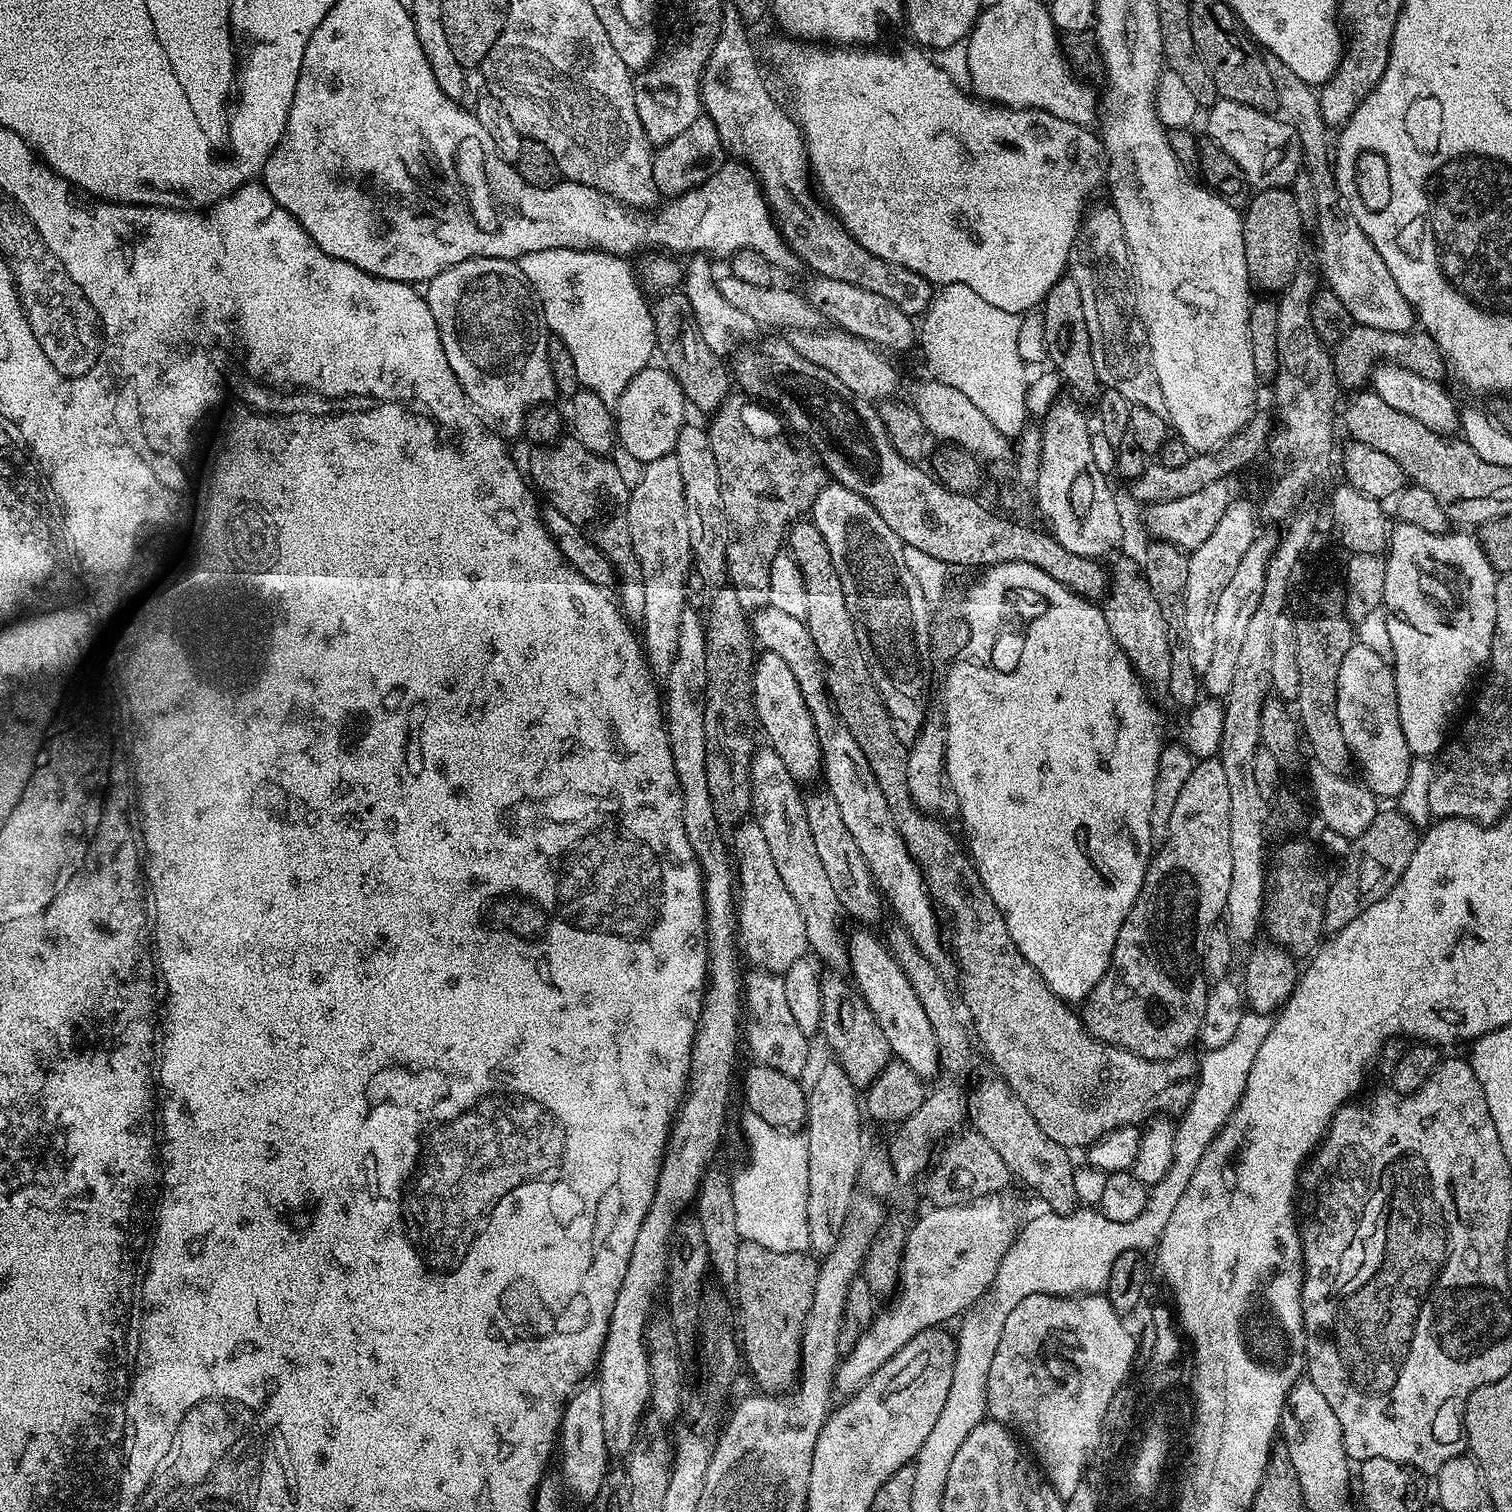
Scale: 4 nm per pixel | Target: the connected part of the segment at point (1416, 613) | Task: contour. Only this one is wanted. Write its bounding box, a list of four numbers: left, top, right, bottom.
[1382,523,1498,757]

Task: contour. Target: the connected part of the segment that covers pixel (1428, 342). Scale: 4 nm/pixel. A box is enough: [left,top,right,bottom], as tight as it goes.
[1332,326,1446,390]

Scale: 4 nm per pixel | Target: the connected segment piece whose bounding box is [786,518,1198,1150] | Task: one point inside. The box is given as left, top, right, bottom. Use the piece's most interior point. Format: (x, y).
(1077, 1088)

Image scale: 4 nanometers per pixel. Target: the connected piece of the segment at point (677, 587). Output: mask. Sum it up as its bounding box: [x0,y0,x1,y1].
[628,454,694,678]

